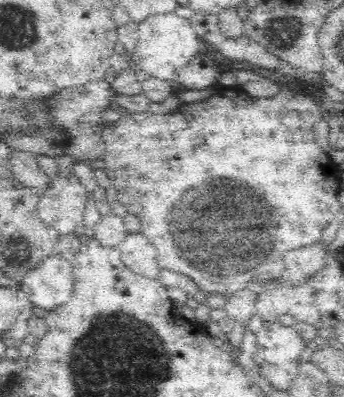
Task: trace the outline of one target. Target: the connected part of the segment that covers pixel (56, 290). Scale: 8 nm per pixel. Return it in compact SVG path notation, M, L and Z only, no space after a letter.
M52 254L41 259L20 287L35 306L49 310L63 305L71 297L74 283L71 261Z

